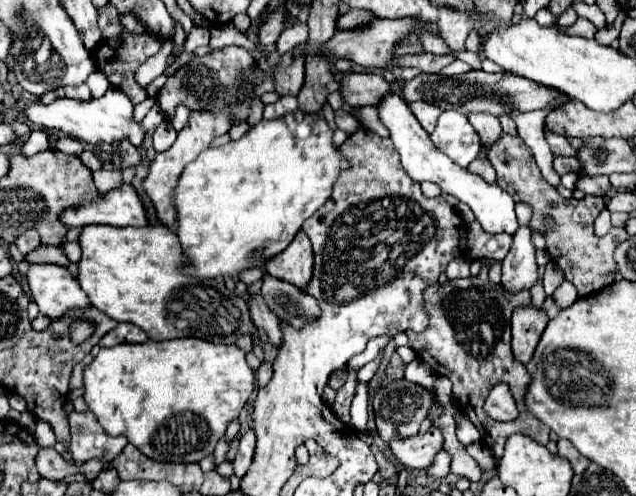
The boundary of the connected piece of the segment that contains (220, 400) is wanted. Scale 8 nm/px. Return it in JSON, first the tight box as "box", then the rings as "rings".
{"box":[85,338,255,464],"rings":[[[175,338],[165,342],[119,344],[101,348],[85,370],[85,402],[107,434],[125,436],[145,456],[157,462],[193,464],[213,454],[227,424],[239,418],[255,386],[255,374],[245,360],[245,352],[231,344],[211,344],[199,338]]]}

